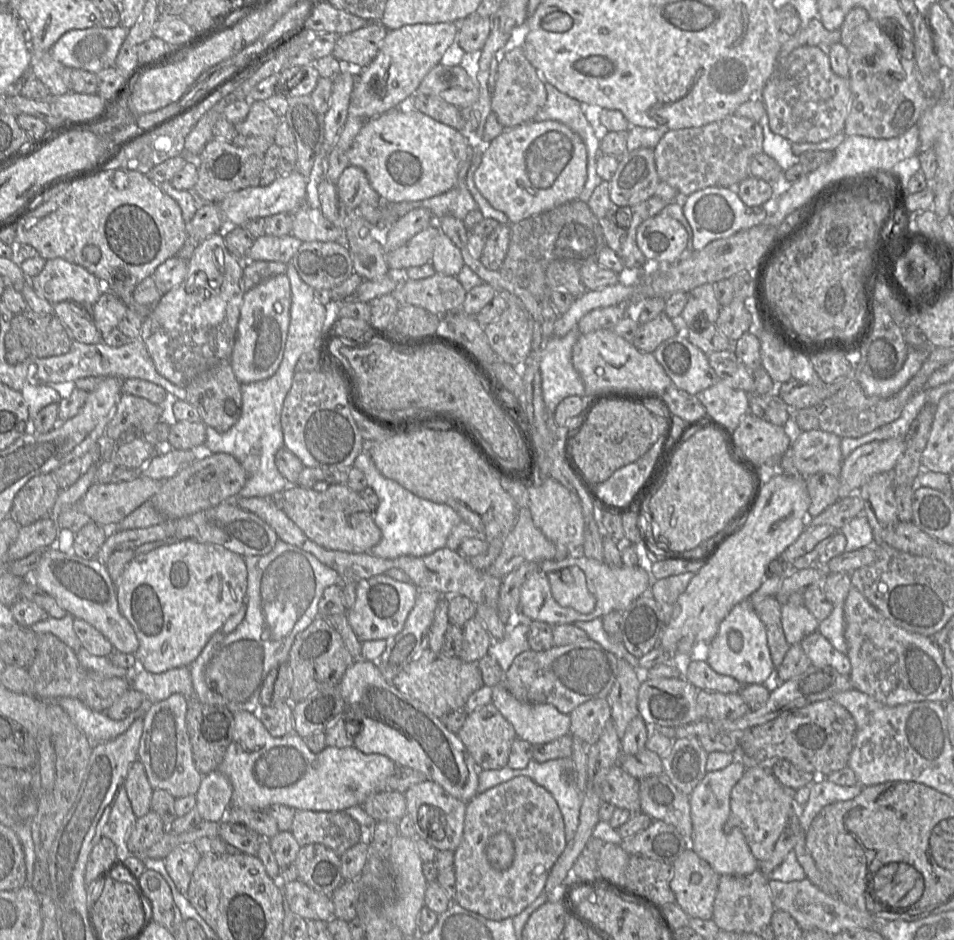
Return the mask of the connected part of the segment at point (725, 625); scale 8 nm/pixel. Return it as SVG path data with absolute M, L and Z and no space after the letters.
M767 577L761 587L749 598L737 604L721 622L714 639L707 645L707 663L717 673L730 676L740 682L743 686L750 684L770 683L774 678L776 669L767 644L767 628L755 612L753 604L758 603L766 597L775 597L779 592L784 577Z

